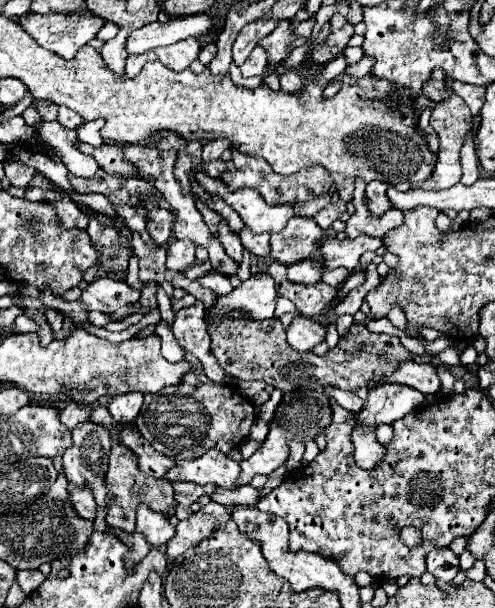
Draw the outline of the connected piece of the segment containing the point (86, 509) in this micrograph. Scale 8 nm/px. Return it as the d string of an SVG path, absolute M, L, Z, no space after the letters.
M88 484L84 486L68 486L68 498L72 502L74 512L84 518L84 520L94 520L96 518L96 498L94 492L90 490Z

